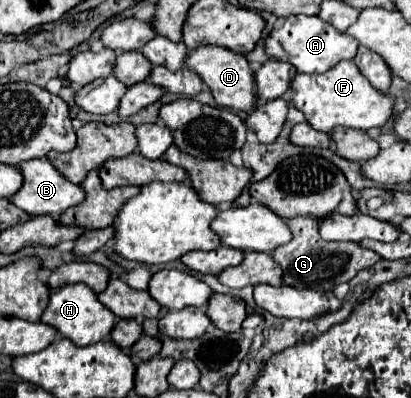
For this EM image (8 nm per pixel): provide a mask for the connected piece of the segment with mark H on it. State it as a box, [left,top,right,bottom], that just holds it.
[41,283,115,347]

